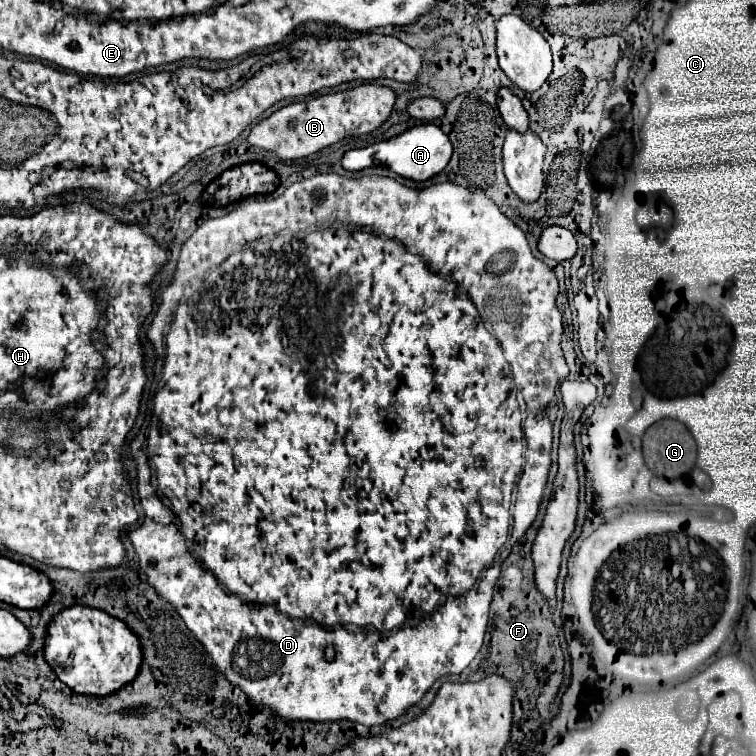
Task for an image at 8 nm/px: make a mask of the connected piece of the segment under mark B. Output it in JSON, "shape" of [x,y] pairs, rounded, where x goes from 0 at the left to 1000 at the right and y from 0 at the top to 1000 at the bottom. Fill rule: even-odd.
{"shape":[[[478,111],[456,122],[440,122],[411,132],[398,132],[374,140],[366,148],[361,148],[356,156],[340,161],[332,169],[327,188],[337,196],[366,204],[372,212],[403,209],[414,201],[422,201],[425,196],[448,188],[462,177],[478,180],[493,175],[515,156],[520,135],[522,135],[522,122],[512,114],[499,114],[499,111]]]}

